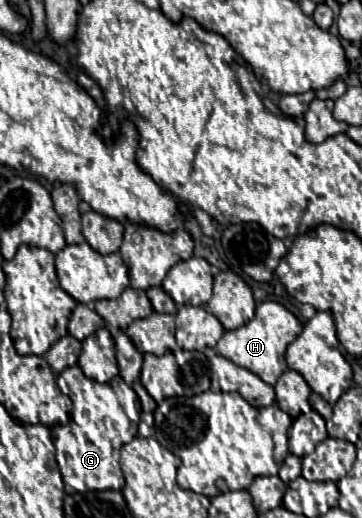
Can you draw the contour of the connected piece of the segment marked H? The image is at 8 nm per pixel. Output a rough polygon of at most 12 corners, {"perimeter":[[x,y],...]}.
{"perimeter":[[280,302],[256,306],[254,320],[224,332],[216,350],[276,384],[284,352],[302,332]]}

